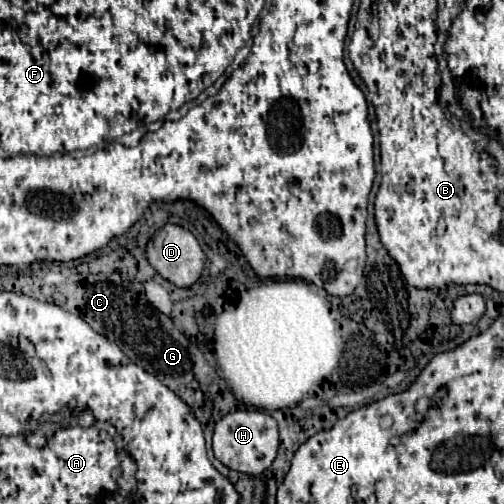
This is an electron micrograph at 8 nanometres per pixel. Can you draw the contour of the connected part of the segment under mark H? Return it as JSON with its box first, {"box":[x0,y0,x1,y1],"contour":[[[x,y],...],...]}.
{"box":[214,409,278,475],"contour":[[[240,409],[224,415],[214,425],[214,457],[222,461],[228,469],[246,475],[260,475],[276,459],[278,451],[278,425],[274,417],[258,409]]]}

